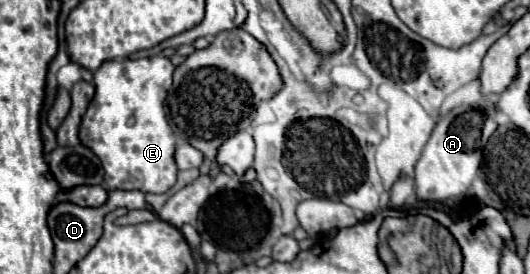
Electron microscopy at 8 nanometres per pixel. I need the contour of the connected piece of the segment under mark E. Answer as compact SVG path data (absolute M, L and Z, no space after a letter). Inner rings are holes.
M167 57L111 59L95 73L95 97L81 121L81 143L103 163L107 189L137 189L165 193L177 181L173 163L175 133L169 127L163 101L171 87L173 63Z

